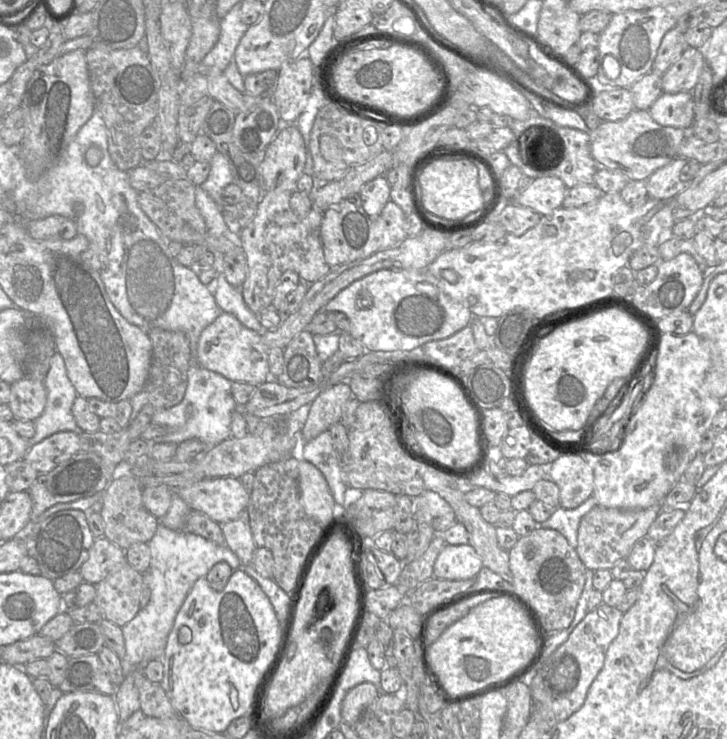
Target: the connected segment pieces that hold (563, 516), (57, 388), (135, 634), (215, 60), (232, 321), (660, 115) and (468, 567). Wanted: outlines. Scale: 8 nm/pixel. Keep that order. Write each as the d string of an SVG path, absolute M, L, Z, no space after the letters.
M592 495L580 506L574 509L559 506L554 510L549 519L542 523L538 523L538 526L559 531L567 539L569 544L576 549L580 521L582 517L596 505L597 500Z
M58 351L51 357L44 386L47 391L46 405L43 413L34 420L35 434L28 440L30 447L57 432L83 432L72 414L72 405L78 394L68 378L64 359Z
M174 490L172 504L162 518L165 526L159 522L154 536L148 542L151 560L146 578L150 599L145 608L140 609L130 622L121 627L126 650L122 664L125 677L133 670L142 671L143 666L152 660L163 659L167 638L177 613L199 578L205 577L221 561L227 562L233 570L241 567L236 554L226 545L217 545L202 536L181 530L190 510Z
M241 2L237 3L220 19L220 34L214 47L201 63L201 71L220 70L239 92L245 93L244 76L234 60L236 48L248 29L241 18Z
M222 312L218 318L201 333L195 361L205 369L216 372L231 382L246 382L254 386L270 378L269 349L262 341L262 335L245 327L234 315Z
M662 93L650 106L648 112L661 126L690 130L694 119L692 93Z
M446 544L439 553L433 568L438 579L464 580L475 578L483 567L481 557L469 544Z

